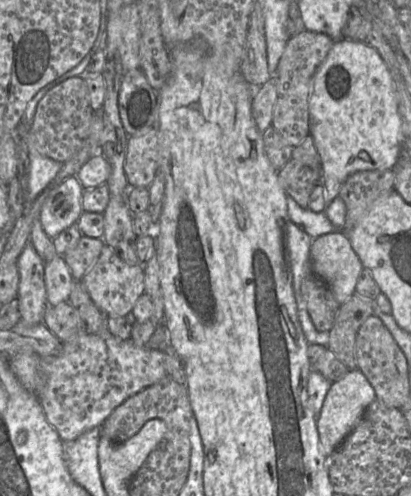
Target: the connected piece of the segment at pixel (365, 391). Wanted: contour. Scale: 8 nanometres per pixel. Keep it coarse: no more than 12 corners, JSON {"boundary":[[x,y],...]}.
{"boundary":[[359,370],[332,383],[317,417],[326,456],[376,399]]}

